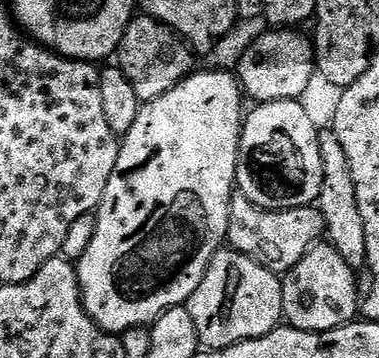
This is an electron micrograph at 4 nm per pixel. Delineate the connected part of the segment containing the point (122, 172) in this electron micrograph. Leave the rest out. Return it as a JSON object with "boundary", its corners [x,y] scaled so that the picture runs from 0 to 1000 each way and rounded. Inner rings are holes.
{"boundary":[[[528,198],[496,209],[480,229],[449,249],[427,271],[377,291],[364,316],[364,338],[343,358],[343,372],[322,383],[311,450],[301,461],[301,483],[290,483],[290,506],[280,517],[280,539],[264,575],[253,581],[253,637],[248,673],[237,673],[237,696],[198,737],[201,771],[211,788],[211,841],[227,874],[272,925],[325,930],[346,913],[391,913],[433,869],[454,858],[483,858],[496,835],[522,807],[554,729],[573,701],[594,687],[602,662],[602,620],[607,617],[607,561],[623,522],[623,464],[633,425],[633,360],[649,330],[649,299],[633,291],[639,246],[631,218],[602,198]]]}

